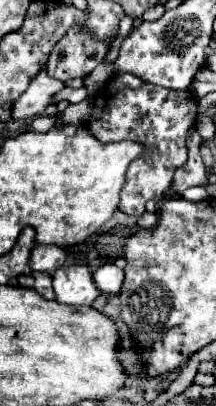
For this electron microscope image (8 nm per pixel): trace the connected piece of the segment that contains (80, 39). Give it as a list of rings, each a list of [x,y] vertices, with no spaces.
[[[74,26],[72,30],[68,30],[68,34],[56,44],[56,50],[52,50],[52,58],[48,60],[48,76],[50,78],[58,78],[62,82],[72,80],[72,78],[82,78],[86,74],[90,74],[106,56],[110,48],[110,42],[96,42],[94,38],[88,38],[88,32],[82,26]]]

